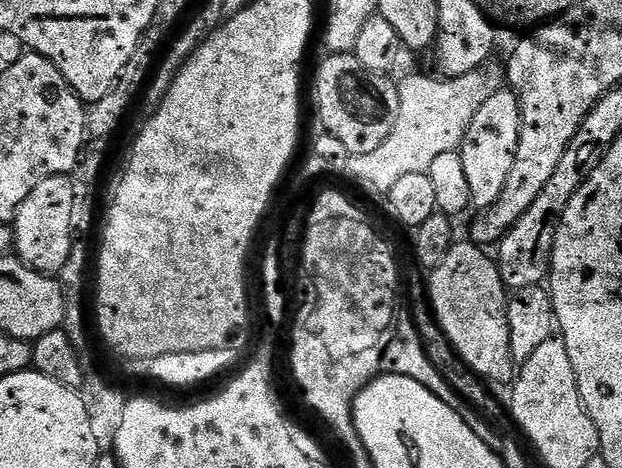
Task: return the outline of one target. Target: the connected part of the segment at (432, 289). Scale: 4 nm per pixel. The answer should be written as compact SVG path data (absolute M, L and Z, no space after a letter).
M472 242L454 243L442 264L431 272L427 291L434 316L461 355L466 366L482 381L512 381L515 365L511 354L511 330L507 330L507 289L501 281L498 263L484 247Z

